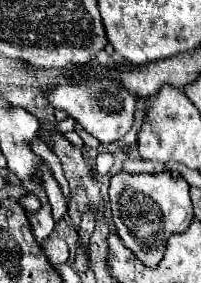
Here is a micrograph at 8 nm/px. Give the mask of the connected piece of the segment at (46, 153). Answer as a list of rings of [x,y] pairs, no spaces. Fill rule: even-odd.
[[[36,138],[31,142],[31,149],[32,151],[39,156],[42,160],[45,160],[45,162],[49,165],[53,176],[57,180],[57,182],[60,184],[62,192],[67,199],[67,202],[70,201],[70,188],[68,185],[68,182],[64,176],[64,171],[62,169],[62,165],[58,157],[52,152],[51,149],[47,146],[47,144]]]

